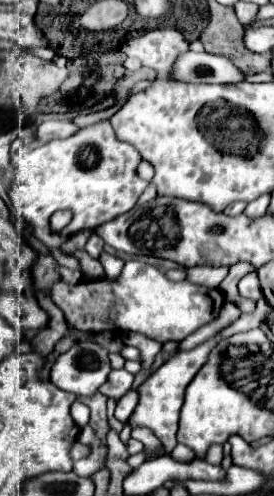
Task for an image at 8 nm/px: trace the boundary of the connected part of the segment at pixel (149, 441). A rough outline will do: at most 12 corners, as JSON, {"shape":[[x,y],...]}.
{"shape":[[147,427],[131,429],[131,437],[145,445],[149,459],[159,455],[161,441]]}

